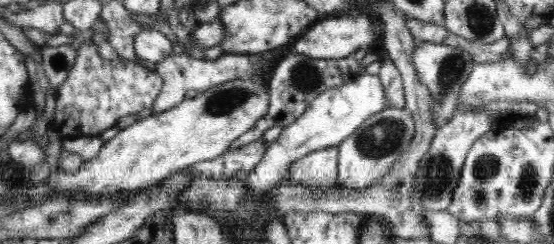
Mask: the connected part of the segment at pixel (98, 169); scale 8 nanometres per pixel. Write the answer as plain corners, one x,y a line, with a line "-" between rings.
235,79
213,85
168,111
154,113
119,130
112,140
105,143
100,154
86,161
78,172
68,174
54,168
45,183
56,189
56,195
82,191
106,198
118,196
118,193
148,189
191,165
224,155
238,137
266,117
268,107
268,85
260,80

